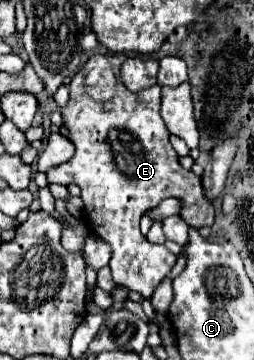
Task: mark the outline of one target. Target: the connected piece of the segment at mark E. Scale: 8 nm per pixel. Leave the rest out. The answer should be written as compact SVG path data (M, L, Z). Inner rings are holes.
M92 55L86 65L72 77L68 89L70 89L70 101L64 107L64 123L70 129L70 139L76 145L74 157L48 171L48 183L70 185L75 184L82 189L80 197L84 201L84 213L92 225L94 235L98 235L102 241L106 241L112 249L110 257L110 269L112 279L116 285L124 285L130 291L138 291L142 297L152 297L154 289L160 285L160 281L172 271L176 263L176 255L172 255L164 245L150 243L138 227L140 217L154 209L160 201L168 197L182 199L182 211L180 217L190 227L200 229L204 226L212 226L215 220L215 210L204 197L200 177L196 177L192 171L186 171L178 163L178 153L172 149L168 137L168 129L160 117L160 87L150 87L150 91L128 91L120 81L120 65L124 63L124 55Z

